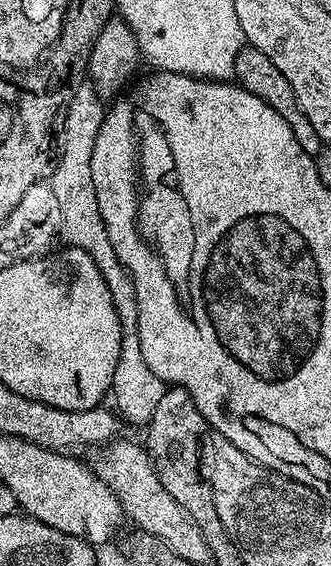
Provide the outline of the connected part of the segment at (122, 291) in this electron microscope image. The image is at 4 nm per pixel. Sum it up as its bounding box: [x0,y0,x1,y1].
[48,82,167,426]

